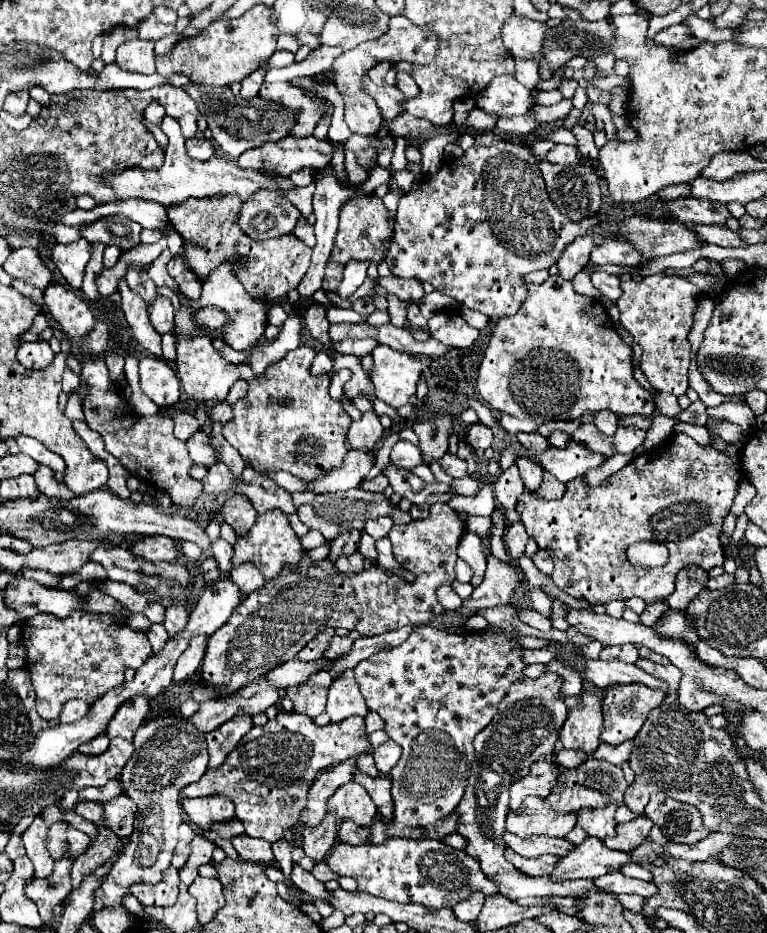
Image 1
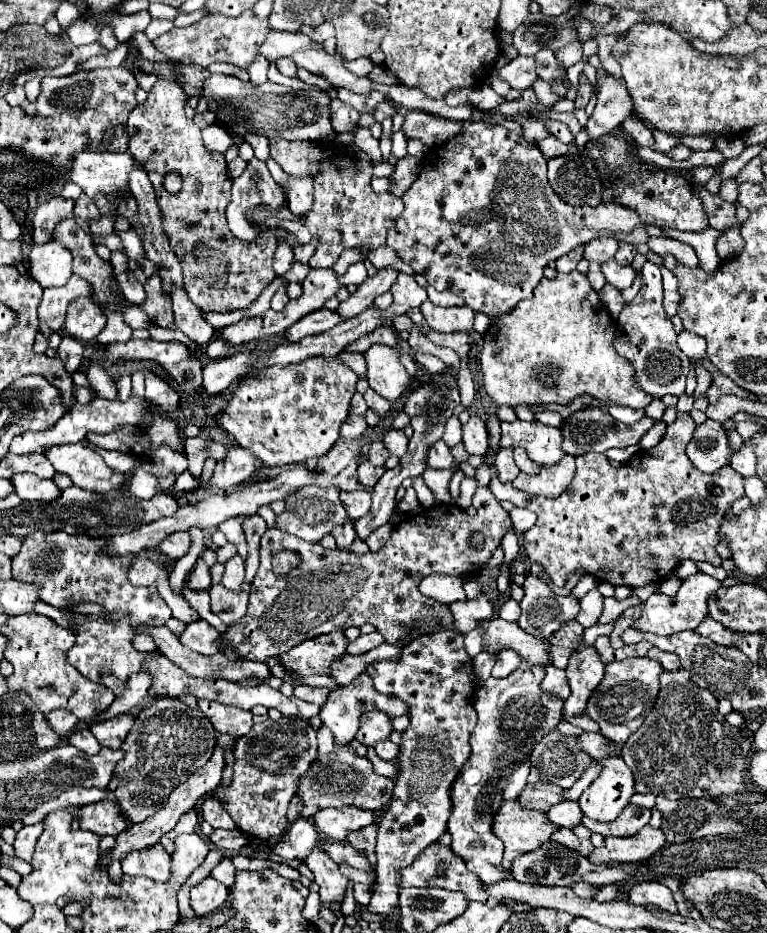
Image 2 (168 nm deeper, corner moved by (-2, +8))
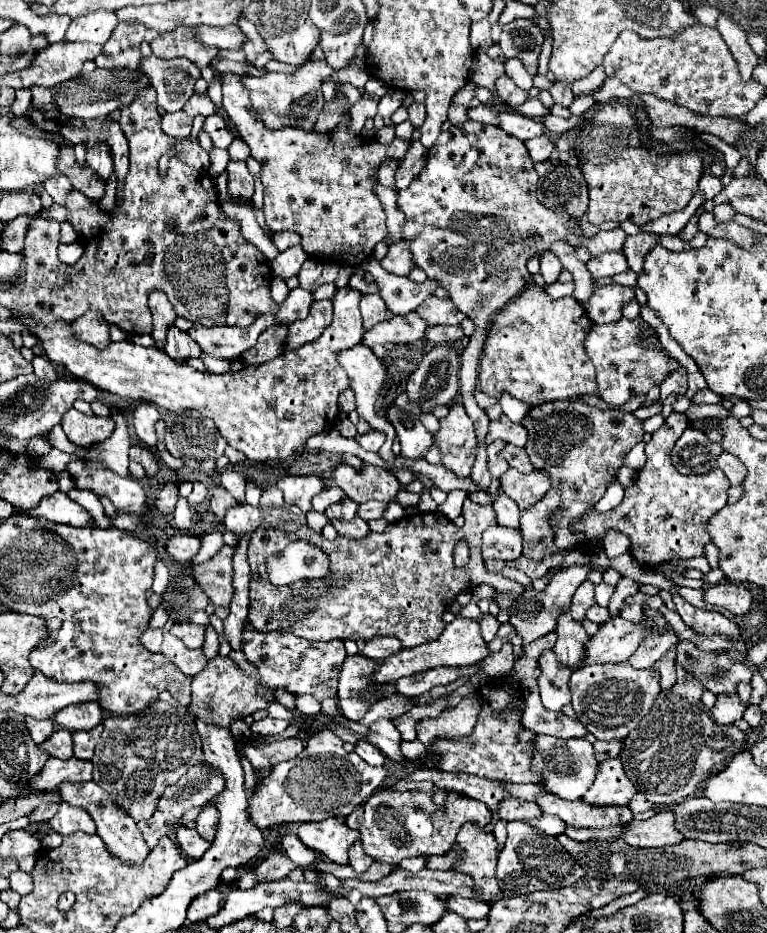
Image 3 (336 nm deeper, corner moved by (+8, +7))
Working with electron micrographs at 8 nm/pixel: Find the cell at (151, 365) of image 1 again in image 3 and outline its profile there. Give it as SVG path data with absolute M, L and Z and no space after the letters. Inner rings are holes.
M138 403L134 409L134 429L140 437L140 441L146 447L156 447L156 431L154 425L156 421L160 421L160 411L156 409L156 405L152 403Z

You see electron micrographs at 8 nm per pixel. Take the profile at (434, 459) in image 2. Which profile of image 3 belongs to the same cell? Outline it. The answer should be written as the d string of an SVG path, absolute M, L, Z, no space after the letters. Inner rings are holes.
M390 407L388 409L388 419L396 429L396 435L400 437L400 445L402 445L402 457L406 459L422 459L428 449L434 445L432 435L426 431L426 427L422 425L420 417L410 413L410 411L402 411L398 407Z

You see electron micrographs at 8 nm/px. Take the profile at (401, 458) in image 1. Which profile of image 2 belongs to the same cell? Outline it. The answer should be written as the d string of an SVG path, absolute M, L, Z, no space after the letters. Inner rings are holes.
M396 428L388 430L388 432L384 434L382 442L384 442L384 448L386 448L390 454L398 456L398 458L400 458L402 454L406 454L406 448L408 448L408 438L406 438L404 430L396 430Z

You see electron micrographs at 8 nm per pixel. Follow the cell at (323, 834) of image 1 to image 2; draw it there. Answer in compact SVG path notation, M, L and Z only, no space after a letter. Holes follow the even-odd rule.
M314 848L312 854L306 860L306 866L314 872L316 876L316 884L320 886L320 908L328 908L332 912L336 912L334 904L342 904L344 896L346 896L346 888L348 888L348 878L344 874L340 874L338 864L330 860L328 854L324 854L322 850Z

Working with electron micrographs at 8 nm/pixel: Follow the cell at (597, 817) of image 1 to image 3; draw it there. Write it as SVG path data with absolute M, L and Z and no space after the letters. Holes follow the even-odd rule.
M608 759L598 765L594 785L582 797L584 803L606 807L606 805L628 805L636 795L636 787L624 773L620 759Z

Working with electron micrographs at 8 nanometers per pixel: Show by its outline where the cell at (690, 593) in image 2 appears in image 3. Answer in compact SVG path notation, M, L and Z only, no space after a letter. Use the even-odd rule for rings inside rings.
M644 605L644 617L650 619L652 625L646 625L646 621L632 623L624 617L616 617L612 621L602 623L600 631L590 641L590 649L586 651L588 655L586 665L628 661L628 657L638 649L638 643L644 637L650 637L654 633L656 635L666 633L668 621L660 613L660 609Z

